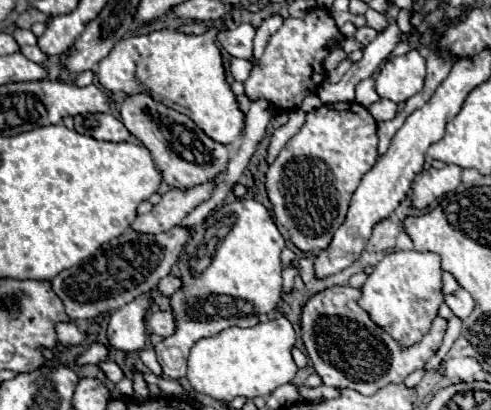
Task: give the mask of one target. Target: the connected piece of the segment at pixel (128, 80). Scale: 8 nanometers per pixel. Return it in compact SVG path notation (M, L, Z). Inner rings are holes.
M214 27L201 36L185 36L177 30L157 30L151 34L129 36L119 40L109 56L99 62L97 78L101 86L113 94L123 92L135 96L145 92L155 102L189 116L211 140L233 144L243 134L245 114L227 84L221 52L213 40L219 31Z

